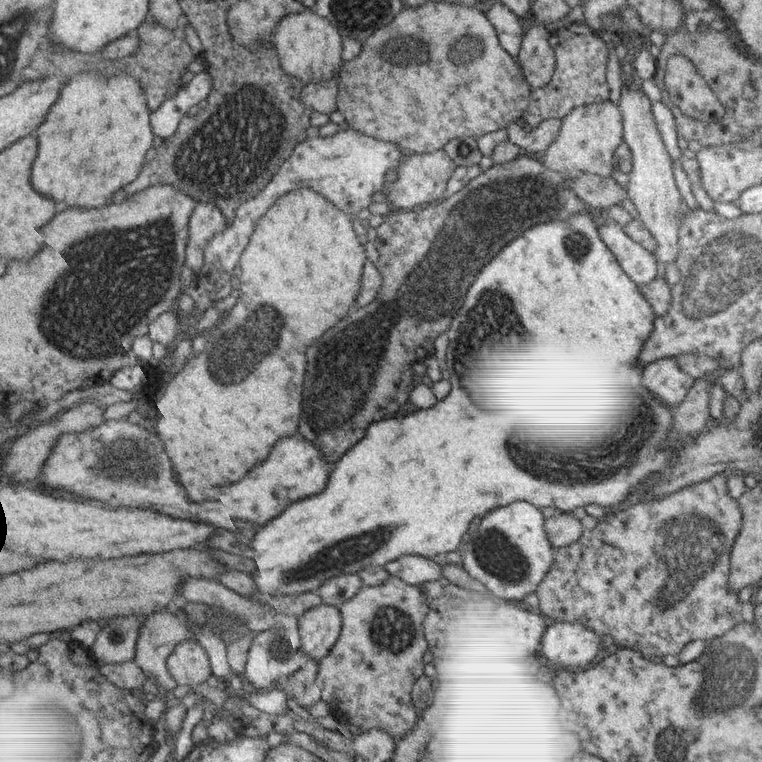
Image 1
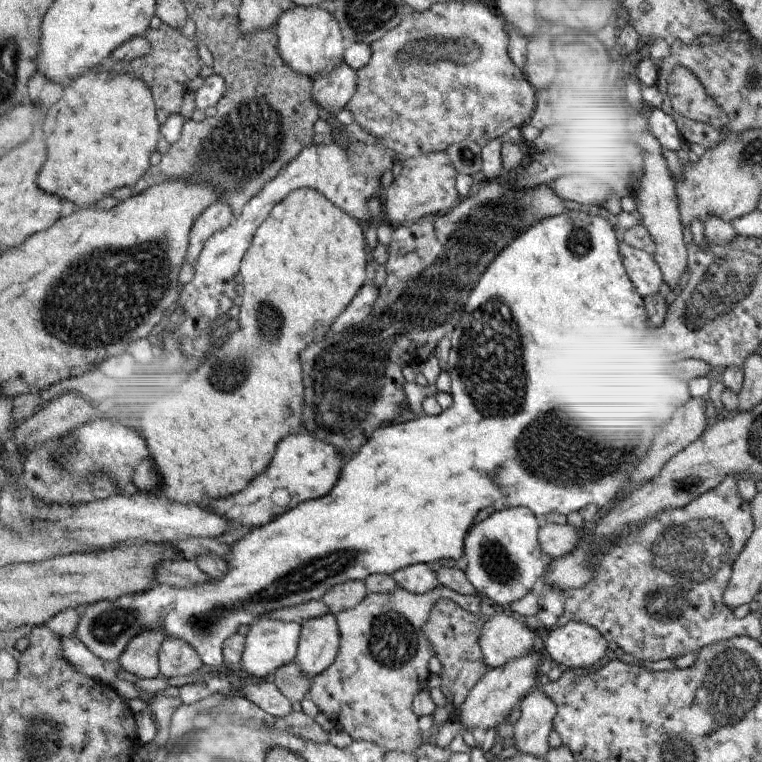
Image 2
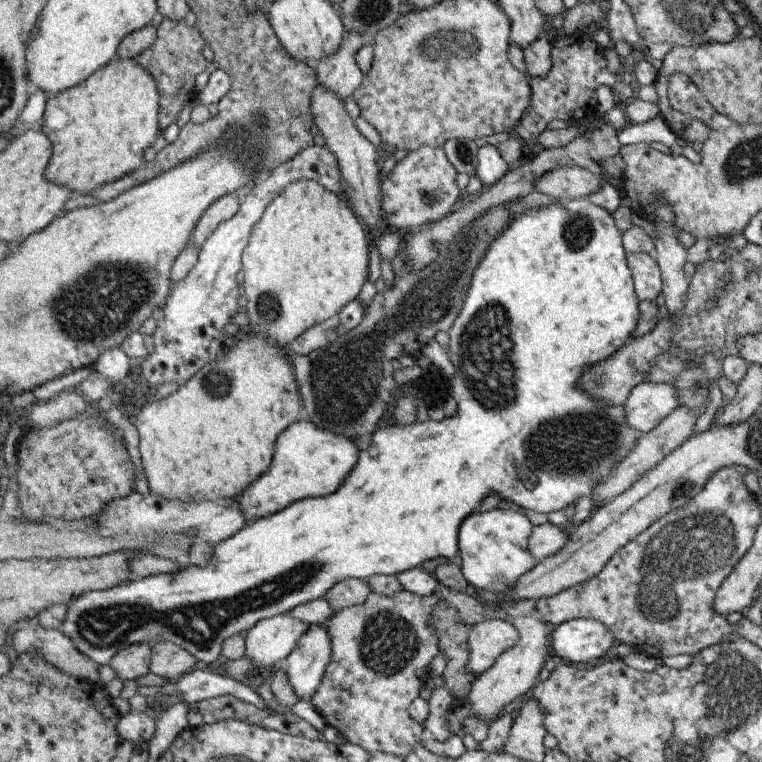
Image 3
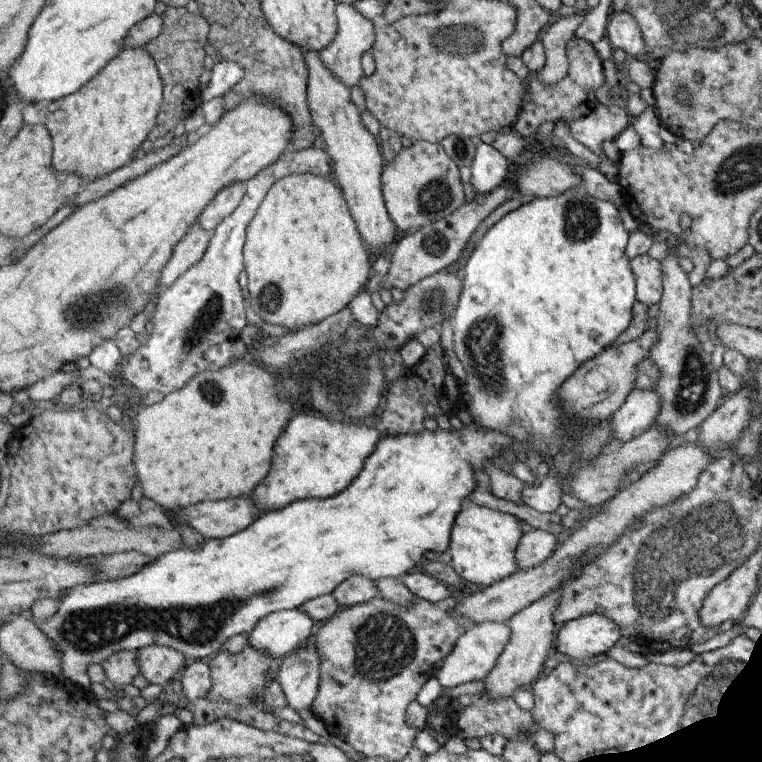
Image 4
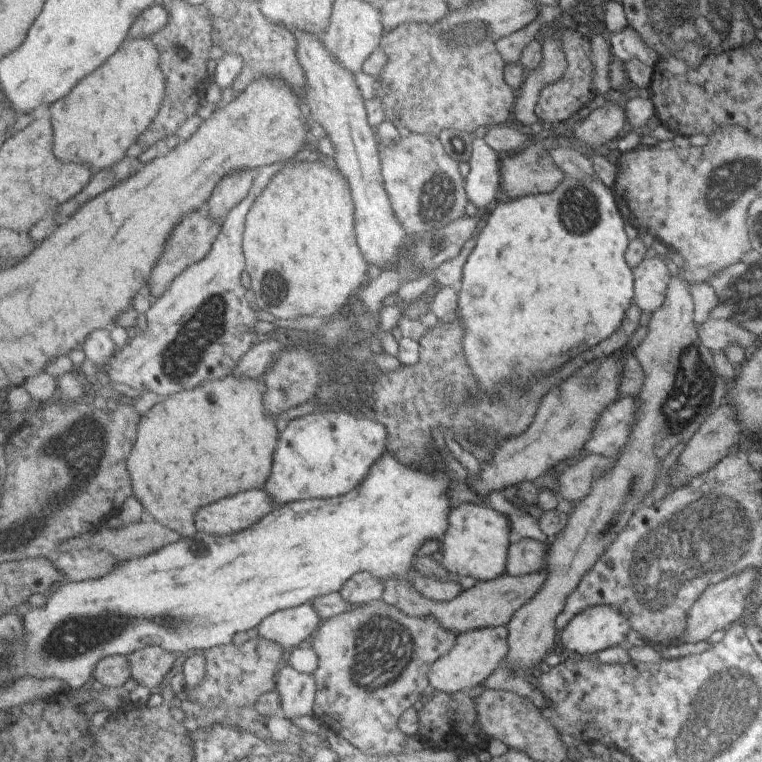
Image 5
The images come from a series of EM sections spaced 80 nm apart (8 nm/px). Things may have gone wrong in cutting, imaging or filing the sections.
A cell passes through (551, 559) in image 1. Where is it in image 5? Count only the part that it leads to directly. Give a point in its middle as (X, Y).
(479, 540)

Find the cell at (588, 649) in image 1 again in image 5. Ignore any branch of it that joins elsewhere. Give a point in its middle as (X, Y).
(601, 628)

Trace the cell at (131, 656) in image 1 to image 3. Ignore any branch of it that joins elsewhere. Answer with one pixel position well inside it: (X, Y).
(555, 296)

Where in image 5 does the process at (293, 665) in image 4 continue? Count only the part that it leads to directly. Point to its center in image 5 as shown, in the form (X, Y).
(299, 693)

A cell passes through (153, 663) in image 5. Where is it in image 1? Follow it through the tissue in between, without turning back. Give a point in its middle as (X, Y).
(190, 665)

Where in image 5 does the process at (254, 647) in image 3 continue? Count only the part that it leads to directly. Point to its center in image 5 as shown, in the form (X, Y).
(288, 628)

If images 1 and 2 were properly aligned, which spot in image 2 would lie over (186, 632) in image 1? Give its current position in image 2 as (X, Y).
(182, 625)

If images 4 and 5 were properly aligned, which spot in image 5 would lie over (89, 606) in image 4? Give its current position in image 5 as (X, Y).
(89, 606)

